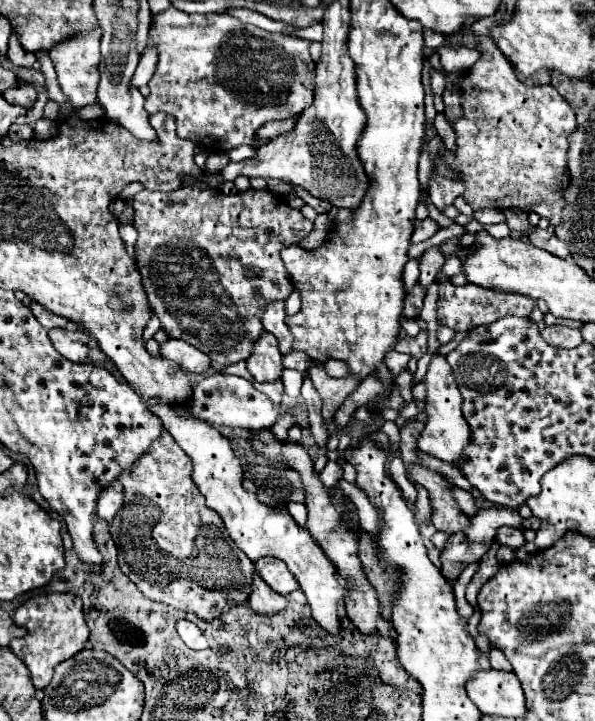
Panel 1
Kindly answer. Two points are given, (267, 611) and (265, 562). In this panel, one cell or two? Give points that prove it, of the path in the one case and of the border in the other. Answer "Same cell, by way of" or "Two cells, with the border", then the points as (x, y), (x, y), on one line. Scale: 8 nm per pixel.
Two cells, with the border (255, 574), (258, 577), (261, 577), (266, 582), (266, 585), (270, 587), (270, 589), (273, 589), (276, 593), (279, 593), (280, 595), (287, 596)

